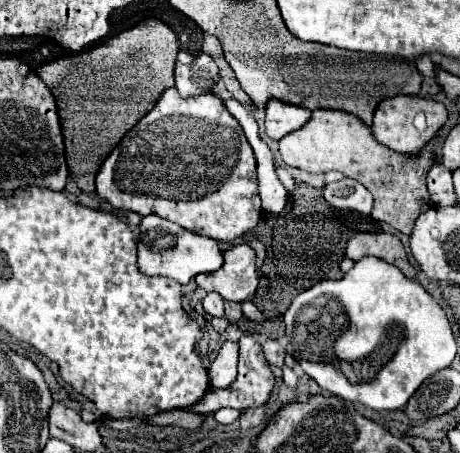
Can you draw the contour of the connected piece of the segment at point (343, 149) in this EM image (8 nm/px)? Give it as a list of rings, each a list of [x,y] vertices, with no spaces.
[[[314,110],[304,128],[298,128],[294,134],[280,140],[280,154],[292,168],[314,174],[338,170],[344,176],[362,182],[372,192],[376,202],[372,218],[388,222],[402,234],[410,234],[416,218],[426,208],[426,200],[430,200],[426,190],[426,172],[434,162],[434,144],[436,138],[418,154],[418,158],[410,160],[378,144],[372,130],[354,114],[340,110]]]

